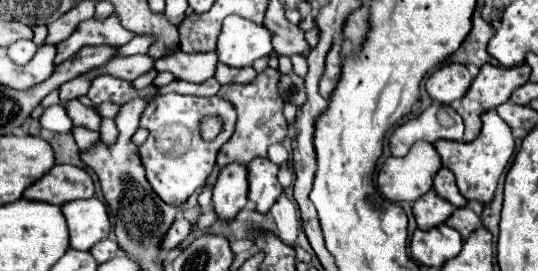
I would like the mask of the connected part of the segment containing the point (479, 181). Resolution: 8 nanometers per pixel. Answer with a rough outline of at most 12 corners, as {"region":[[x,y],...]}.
{"region":[[485,112],[473,142],[437,140],[467,200],[491,202],[509,158],[511,128]]}

